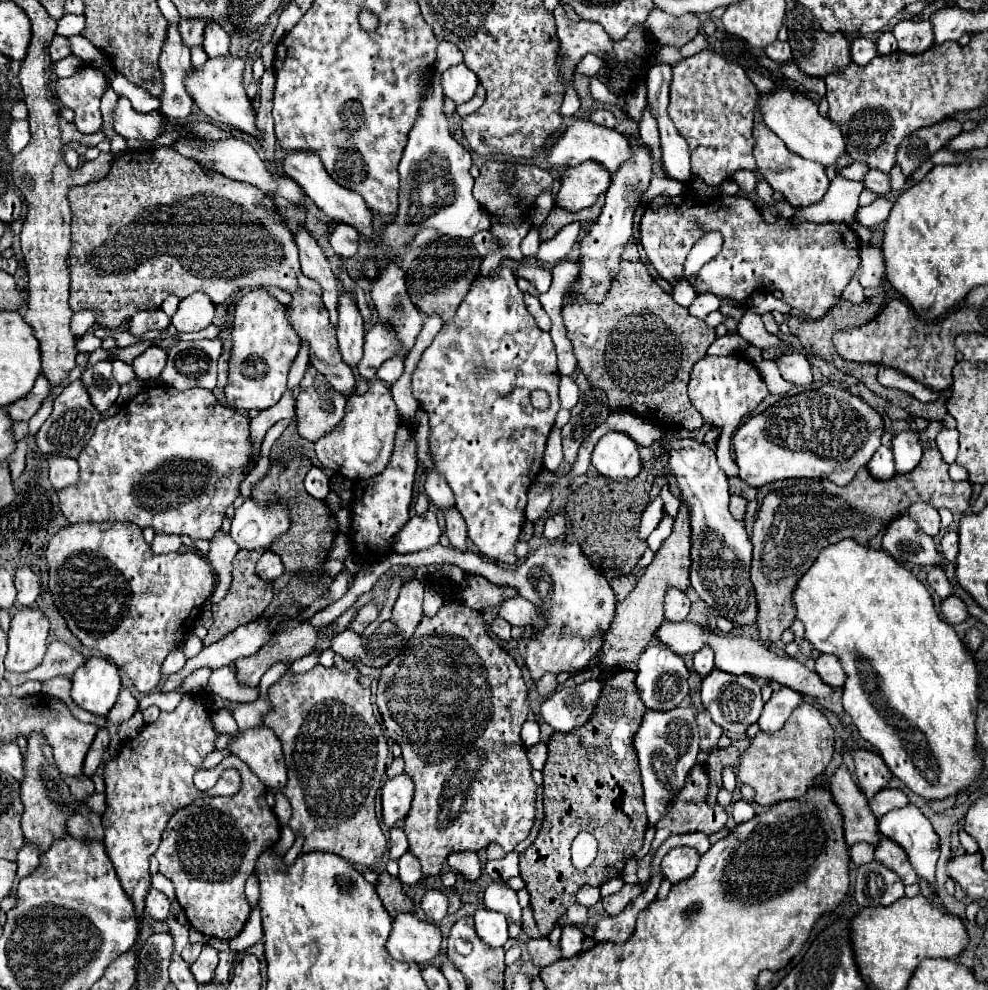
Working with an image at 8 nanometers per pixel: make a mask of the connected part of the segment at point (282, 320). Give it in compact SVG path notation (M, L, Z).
M256 288L248 292L240 302L234 306L234 320L232 320L232 356L228 360L230 374L228 374L228 386L224 388L226 404L236 410L266 410L274 406L282 394L286 392L286 378L292 360L296 358L300 348L300 340L292 324L288 322L288 308L280 302L276 302L264 288Z

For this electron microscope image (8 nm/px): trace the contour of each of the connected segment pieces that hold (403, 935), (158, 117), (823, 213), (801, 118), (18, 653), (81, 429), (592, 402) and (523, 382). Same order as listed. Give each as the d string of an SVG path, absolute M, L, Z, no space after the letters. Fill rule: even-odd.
M402 914L392 920L392 934L388 938L388 954L400 962L430 964L442 950L440 928L418 920L412 914Z
M120 98L114 110L114 128L128 140L156 142L156 138L162 136L166 122L162 114L140 114L130 106L130 102L126 102L126 98Z
M836 176L830 184L830 190L826 192L826 198L822 198L820 204L812 204L808 208L798 210L792 220L796 222L854 222L854 212L858 210L858 196L862 192L862 182L850 182L842 176Z
M780 88L774 94L766 94L760 98L760 110L762 116L768 124L768 128L780 136L780 140L796 154L800 154L802 158L820 162L822 166L834 166L838 170L838 160L842 156L846 156L846 142L844 136L838 128L838 124L830 118L820 116L818 106L804 94Z
M22 608L14 614L8 634L8 654L4 660L10 672L34 670L46 654L50 634L50 620L42 610Z
M76 380L62 390L62 394L54 400L54 410L42 424L36 434L36 444L44 456L60 456L60 458L78 458L86 442L92 438L96 424L100 422L100 412L94 410L86 390L82 390L82 382Z
M588 388L582 392L578 404L570 410L570 422L562 428L562 446L564 446L564 460L568 464L574 462L576 452L582 440L606 418L610 416L608 396L600 388Z
M506 266L496 268L490 278L474 282L454 320L442 326L412 374L412 396L430 418L428 440L434 466L456 496L456 508L468 526L468 538L484 556L496 562L516 562L514 544L524 522L526 490L542 470L542 450L560 410L558 380L560 374L550 334L540 330L528 314L522 290L516 286L516 276ZM534 390L548 392L548 410L532 408L530 392Z

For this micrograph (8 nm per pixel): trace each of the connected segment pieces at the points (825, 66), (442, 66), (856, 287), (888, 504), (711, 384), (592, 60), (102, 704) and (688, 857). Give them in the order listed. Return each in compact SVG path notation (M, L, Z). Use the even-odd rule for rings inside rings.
M794 4L792 10L786 12L786 28L790 30L790 46L792 46L792 54L794 54L794 62L800 66L800 70L808 76L824 76L830 70L838 70L838 68L846 68L846 64L850 64L850 42L846 40L844 32L834 32L828 34L824 32L818 22L814 20L814 14L802 6L802 4Z
M440 42L438 44L438 58L436 58L436 70L440 74L444 74L448 68L460 64L464 60L462 52L458 50L458 46L454 46L452 42Z
M859 267L854 275L854 278L850 281L842 293L842 298L852 302L852 304L860 304L860 302L865 299L864 290L858 282L860 274L861 269Z
M924 450L918 468L906 476L876 480L866 468L862 468L844 488L832 484L830 480L816 480L808 484L806 492L770 492L756 514L750 536L754 546L750 580L758 602L756 628L760 632L760 640L776 642L792 624L794 606L790 606L790 594L798 578L810 568L822 548L844 538L866 544L884 522L890 522L898 512L906 512L914 502L926 502L934 508L948 508L952 514L964 514L970 508L970 496L972 484L968 480L954 482L948 476L948 464L938 450Z
M740 354L704 356L702 360L698 360L694 364L694 368L690 372L688 398L690 398L692 406L702 414L704 424L722 428L715 453L719 467L728 477L738 476L739 468L730 454L731 442L727 446L725 438L730 438L730 436L732 438L732 432L738 428L742 418L748 416L764 400L764 396L768 396L768 388L766 388L764 380L760 378L756 366ZM725 430L728 432L727 435Z
M586 54L586 58L582 58L580 64L576 66L576 72L584 74L584 76L598 76L600 68L602 68L602 58Z
M88 658L72 678L74 702L98 716L106 716L120 692L120 668L106 658Z
M682 846L682 848L672 848L660 868L662 868L662 874L672 882L672 884L678 884L686 878L690 878L698 866L698 852L694 848L688 848L688 846Z

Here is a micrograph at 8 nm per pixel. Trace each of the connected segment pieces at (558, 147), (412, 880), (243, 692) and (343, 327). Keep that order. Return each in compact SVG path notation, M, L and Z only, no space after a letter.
M574 118L574 122L562 132L558 142L554 146L546 148L546 160L550 166L578 166L586 160L596 160L606 170L614 172L622 162L626 162L626 158L630 158L628 140L620 132L594 124L588 118Z
M406 852L400 858L400 880L406 886L416 886L422 880L422 872L420 872L420 862L416 856L412 856L410 852Z
M226 666L226 668L220 668L220 670L214 670L212 676L210 676L210 682L208 682L208 692L212 694L218 694L226 700L256 700L258 696L258 688L242 688L238 682L236 682L236 676L234 672Z
M342 294L338 302L338 326L336 326L338 348L342 360L354 370L362 358L364 344L364 320L352 294Z

